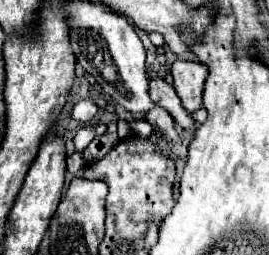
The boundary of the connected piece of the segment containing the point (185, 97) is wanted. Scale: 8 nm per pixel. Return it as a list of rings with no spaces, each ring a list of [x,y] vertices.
[[[177,60],[171,66],[171,74],[173,74],[173,86],[177,90],[177,96],[183,102],[183,108],[187,112],[195,112],[199,110],[203,104],[203,84],[207,78],[207,66],[203,66],[201,62],[185,62],[185,60]]]

